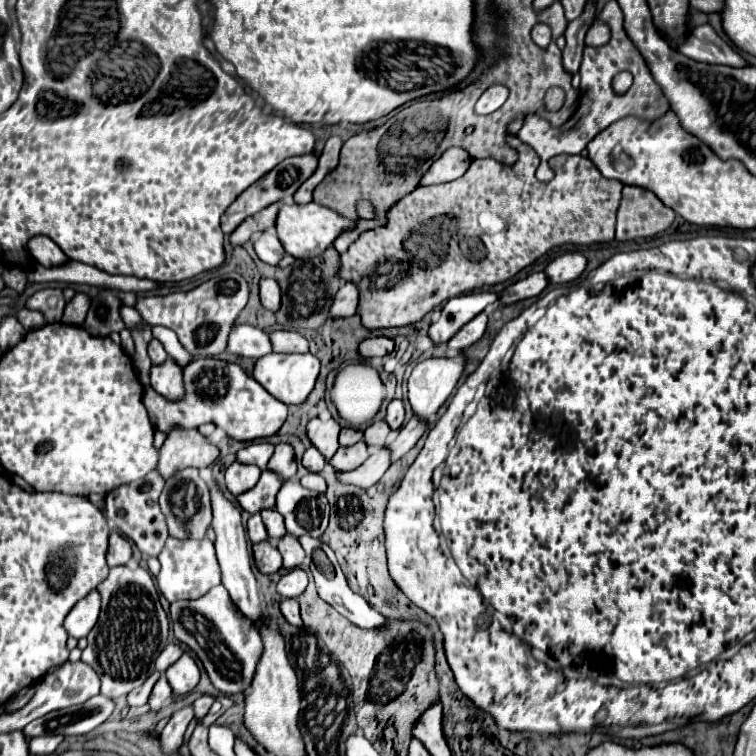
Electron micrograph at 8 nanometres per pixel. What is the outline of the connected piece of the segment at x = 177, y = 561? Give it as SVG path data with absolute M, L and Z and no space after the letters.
M168 539L164 551L158 557L162 569L156 577L158 589L160 593L170 601L178 601L178 599L198 599L202 595L206 595L212 587L220 585L220 567L218 567L218 559L216 559L216 551L214 545L210 543L210 539Z

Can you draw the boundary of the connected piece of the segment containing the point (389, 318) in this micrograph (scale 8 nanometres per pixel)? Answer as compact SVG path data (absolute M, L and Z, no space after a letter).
M516 135L510 137L510 145L520 151L518 163L516 165L502 165L494 159L476 159L470 169L466 171L464 177L450 181L450 183L442 183L442 185L432 185L432 187L418 187L414 189L410 195L406 195L404 199L400 199L400 203L396 203L390 211L390 221L386 227L378 227L374 231L366 231L360 235L360 239L356 243L352 243L348 247L346 253L342 253L342 267L338 271L338 275L346 281L352 281L358 291L360 291L360 305L358 305L358 313L362 317L362 323L366 329L380 329L380 327L388 327L388 323L396 323L396 315L392 315L392 303L396 303L396 299L392 299L392 295L464 295L464 293L472 293L476 289L482 287L492 287L496 283L508 281L512 279L518 271L522 271L524 267L532 265L538 257L542 257L546 251L550 251L552 247L558 245L590 245L590 243L606 243L614 239L614 229L616 229L616 211L620 207L620 195L622 195L622 183L616 179L606 179L600 175L600 171L596 169L596 165L590 159L584 159L582 155L558 155L550 161L550 167L554 169L554 179L548 183L540 183L536 179L536 167L540 163L540 157L536 155L536 151L532 151L532 147L528 147L526 143L522 143Z

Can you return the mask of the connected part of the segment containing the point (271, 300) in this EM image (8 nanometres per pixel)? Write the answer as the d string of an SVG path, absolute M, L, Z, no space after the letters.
M262 279L260 281L260 301L266 309L278 311L280 309L280 285L276 279Z

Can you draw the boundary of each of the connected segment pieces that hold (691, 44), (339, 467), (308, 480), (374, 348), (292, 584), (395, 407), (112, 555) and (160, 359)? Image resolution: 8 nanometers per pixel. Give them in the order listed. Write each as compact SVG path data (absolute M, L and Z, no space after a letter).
M710 25L692 27L692 35L678 47L678 51L694 61L728 65L728 67L748 67L748 61L738 55Z
M360 441L360 443L350 445L350 447L340 447L328 463L334 467L334 471L344 473L348 469L352 471L352 469L360 467L366 459L368 459L368 447L364 441Z
M308 473L308 475L304 475L300 481L302 481L302 485L304 485L306 489L318 491L318 493L326 493L326 481L324 481L324 477L318 475L318 473Z
M372 337L360 343L360 355L364 359L372 359L372 357L382 357L392 353L394 349L394 341L388 337Z
M292 569L278 581L278 593L282 597L298 597L308 585L308 575L304 569Z
M400 399L390 401L388 405L388 413L386 413L386 423L390 425L390 429L400 429L404 423L404 403Z
M110 531L110 547L108 547L108 567L116 567L116 565L126 565L132 557L132 547L130 543L116 531Z
M152 339L148 345L148 355L153 365L162 364L167 359L167 353L158 339Z

